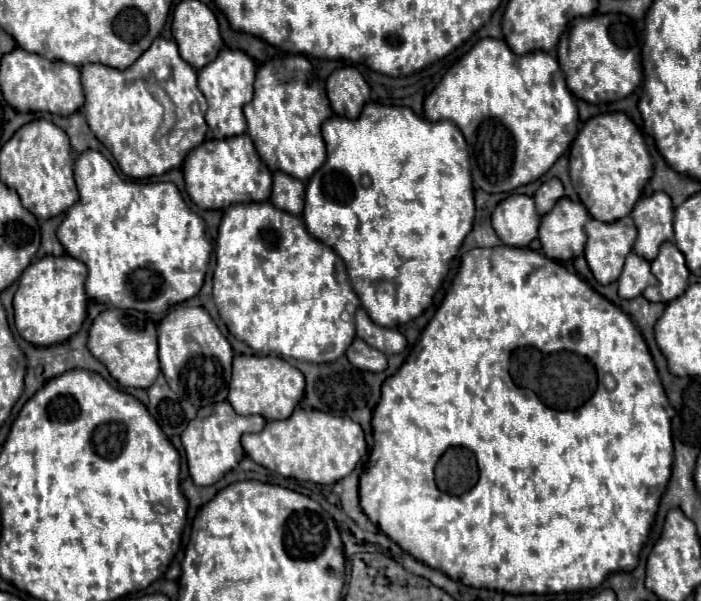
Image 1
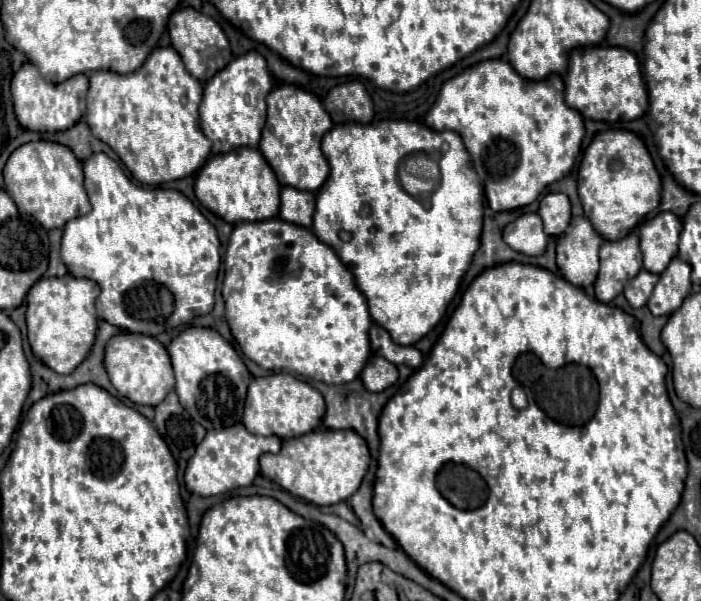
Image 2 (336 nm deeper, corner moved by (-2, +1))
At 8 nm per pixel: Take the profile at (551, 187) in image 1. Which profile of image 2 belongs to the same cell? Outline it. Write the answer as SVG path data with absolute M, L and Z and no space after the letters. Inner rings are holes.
M549 193L541 199L539 217L543 219L543 227L547 235L559 237L565 233L571 221L571 203L563 193Z

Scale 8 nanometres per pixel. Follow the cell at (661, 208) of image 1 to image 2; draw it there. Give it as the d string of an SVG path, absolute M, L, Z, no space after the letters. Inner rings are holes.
M669 211L659 213L639 227L643 269L659 275L667 267L667 263L677 255L681 229L681 219Z

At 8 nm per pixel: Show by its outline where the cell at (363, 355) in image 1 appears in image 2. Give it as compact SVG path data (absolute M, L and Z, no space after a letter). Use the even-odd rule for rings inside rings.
M373 355L367 361L367 367L363 369L363 375L361 375L365 387L373 393L379 393L379 391L391 387L397 381L397 377L399 377L397 367L393 363L387 363L387 359L383 359L379 355Z

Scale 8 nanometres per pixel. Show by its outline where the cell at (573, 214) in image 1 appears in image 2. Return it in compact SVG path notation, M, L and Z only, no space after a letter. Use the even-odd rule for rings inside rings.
M573 217L567 235L557 241L557 265L561 275L577 287L587 287L599 273L599 247L603 239L585 217Z

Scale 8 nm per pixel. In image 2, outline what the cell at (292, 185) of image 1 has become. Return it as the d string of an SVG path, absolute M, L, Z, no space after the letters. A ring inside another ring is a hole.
M283 187L281 189L281 219L287 221L287 223L295 223L299 227L311 227L313 225L313 215L315 211L315 195L309 193L309 191L299 191L299 189L293 189L293 187Z

